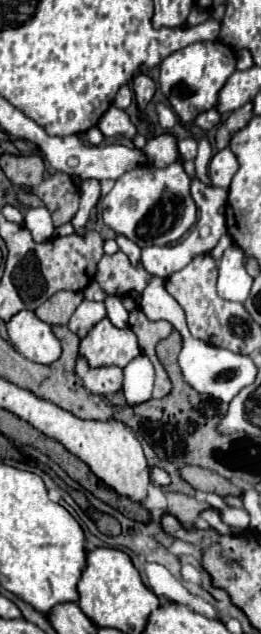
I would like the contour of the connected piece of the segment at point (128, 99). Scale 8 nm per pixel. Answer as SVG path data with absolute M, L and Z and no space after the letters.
M125 84L121 89L119 89L119 93L117 93L117 97L115 97L115 101L113 101L113 105L115 107L119 107L119 109L127 109L133 101L133 92L129 92L129 85Z

